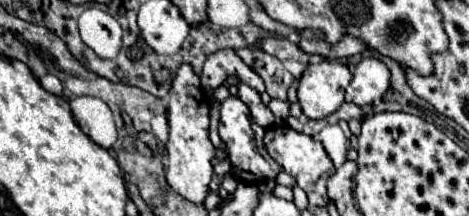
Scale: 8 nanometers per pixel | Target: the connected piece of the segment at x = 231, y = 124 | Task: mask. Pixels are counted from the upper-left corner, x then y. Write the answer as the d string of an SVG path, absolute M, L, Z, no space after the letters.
M228 97L222 107L220 107L220 125L218 125L220 139L226 143L228 149L228 161L232 165L232 173L238 177L242 183L260 183L264 179L274 179L282 167L274 159L264 159L258 153L258 147L254 143L254 131L252 131L252 121L250 121L250 109L240 97Z

